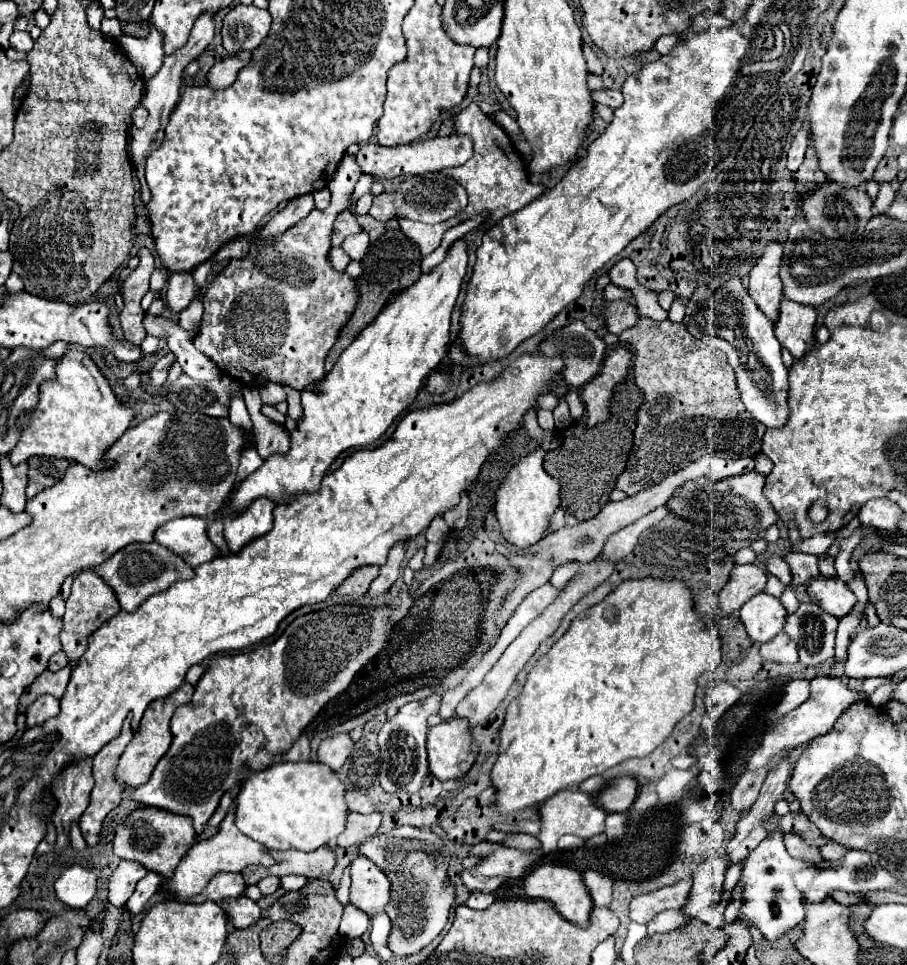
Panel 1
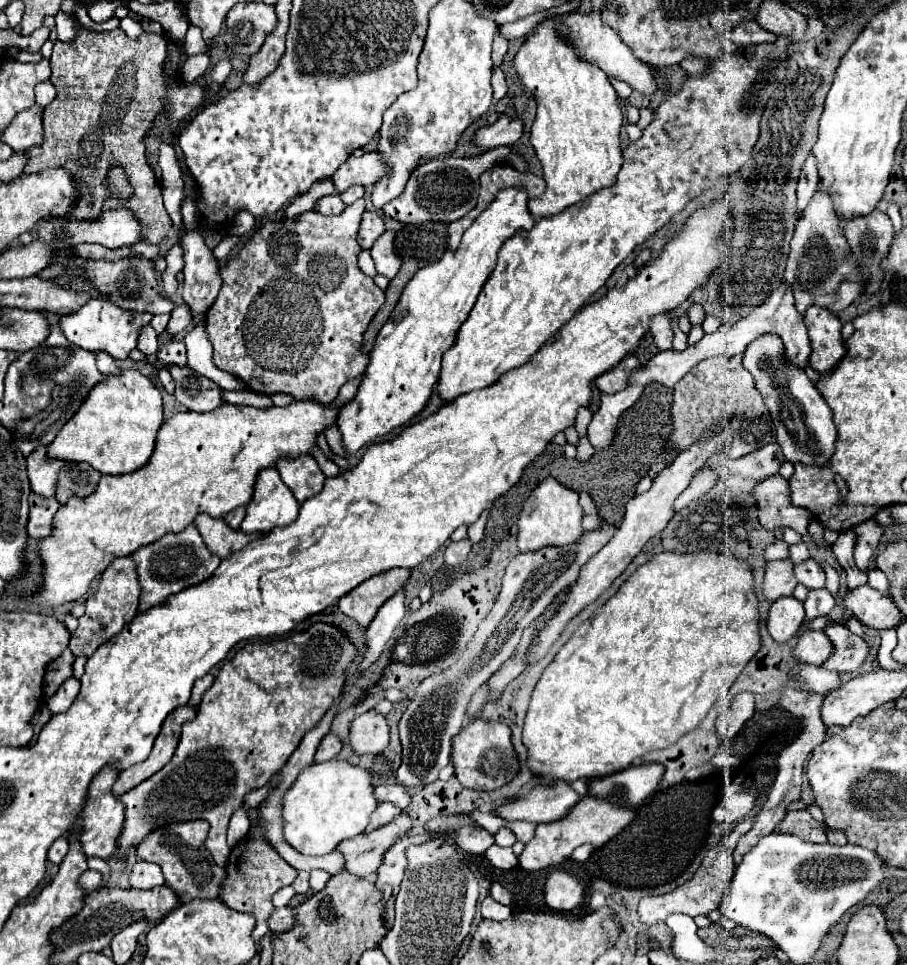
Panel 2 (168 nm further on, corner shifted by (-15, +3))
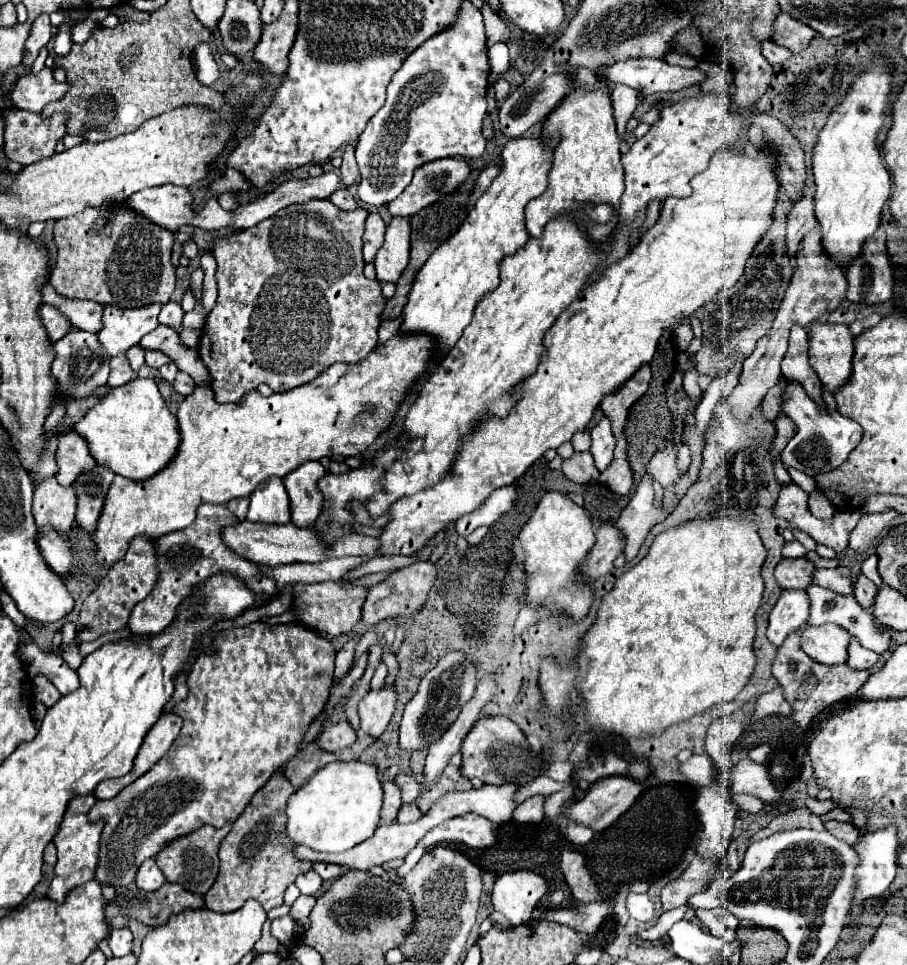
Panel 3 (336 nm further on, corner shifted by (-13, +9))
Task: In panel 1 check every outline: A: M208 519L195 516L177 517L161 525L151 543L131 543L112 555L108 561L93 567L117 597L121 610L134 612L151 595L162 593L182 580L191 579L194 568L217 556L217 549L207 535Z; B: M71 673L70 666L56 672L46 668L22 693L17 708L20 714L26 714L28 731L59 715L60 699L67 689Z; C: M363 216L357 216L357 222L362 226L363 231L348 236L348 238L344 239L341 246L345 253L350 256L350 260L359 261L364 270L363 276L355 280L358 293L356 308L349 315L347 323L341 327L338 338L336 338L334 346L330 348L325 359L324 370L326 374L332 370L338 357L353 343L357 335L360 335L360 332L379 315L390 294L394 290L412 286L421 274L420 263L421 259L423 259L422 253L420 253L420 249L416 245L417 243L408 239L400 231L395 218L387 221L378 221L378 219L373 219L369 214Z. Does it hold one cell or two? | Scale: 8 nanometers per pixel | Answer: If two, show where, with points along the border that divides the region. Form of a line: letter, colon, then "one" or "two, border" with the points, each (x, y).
A: two, border (153, 541), (155, 540), (175, 552), (193, 568)
B: two, border (59, 700), (52, 693), (42, 693), (26, 708), (25, 712)
C: two, border (363, 231), (367, 233), (368, 245), (359, 262)

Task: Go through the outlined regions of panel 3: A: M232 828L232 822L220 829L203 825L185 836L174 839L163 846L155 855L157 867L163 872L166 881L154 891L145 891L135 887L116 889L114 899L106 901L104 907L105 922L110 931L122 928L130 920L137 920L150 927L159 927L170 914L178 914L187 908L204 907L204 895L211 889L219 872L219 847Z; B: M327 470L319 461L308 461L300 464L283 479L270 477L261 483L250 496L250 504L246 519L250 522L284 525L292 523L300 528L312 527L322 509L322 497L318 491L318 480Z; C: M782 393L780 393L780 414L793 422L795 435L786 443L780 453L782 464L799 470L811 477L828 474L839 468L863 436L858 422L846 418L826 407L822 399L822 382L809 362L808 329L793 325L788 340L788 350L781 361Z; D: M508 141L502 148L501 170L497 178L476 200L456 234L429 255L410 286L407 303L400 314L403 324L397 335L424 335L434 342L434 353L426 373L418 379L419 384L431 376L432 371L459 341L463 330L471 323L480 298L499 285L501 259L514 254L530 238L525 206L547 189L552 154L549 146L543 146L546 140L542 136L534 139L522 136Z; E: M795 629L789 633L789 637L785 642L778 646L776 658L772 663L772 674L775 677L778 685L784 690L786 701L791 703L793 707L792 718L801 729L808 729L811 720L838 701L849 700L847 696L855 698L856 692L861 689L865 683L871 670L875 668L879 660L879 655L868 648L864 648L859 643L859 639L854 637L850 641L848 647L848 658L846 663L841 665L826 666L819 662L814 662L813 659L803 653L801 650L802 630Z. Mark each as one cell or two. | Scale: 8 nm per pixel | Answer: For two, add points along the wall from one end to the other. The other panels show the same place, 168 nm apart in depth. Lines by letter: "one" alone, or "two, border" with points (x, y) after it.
A: two, border (165, 881), (178, 883), (203, 897)
B: two, border (282, 479), (290, 504), (290, 519), (292, 522)
C: two, border (783, 379), (795, 380), (818, 404), (825, 407)
D: one
E: two, border (846, 662), (855, 669), (868, 668), (870, 670)

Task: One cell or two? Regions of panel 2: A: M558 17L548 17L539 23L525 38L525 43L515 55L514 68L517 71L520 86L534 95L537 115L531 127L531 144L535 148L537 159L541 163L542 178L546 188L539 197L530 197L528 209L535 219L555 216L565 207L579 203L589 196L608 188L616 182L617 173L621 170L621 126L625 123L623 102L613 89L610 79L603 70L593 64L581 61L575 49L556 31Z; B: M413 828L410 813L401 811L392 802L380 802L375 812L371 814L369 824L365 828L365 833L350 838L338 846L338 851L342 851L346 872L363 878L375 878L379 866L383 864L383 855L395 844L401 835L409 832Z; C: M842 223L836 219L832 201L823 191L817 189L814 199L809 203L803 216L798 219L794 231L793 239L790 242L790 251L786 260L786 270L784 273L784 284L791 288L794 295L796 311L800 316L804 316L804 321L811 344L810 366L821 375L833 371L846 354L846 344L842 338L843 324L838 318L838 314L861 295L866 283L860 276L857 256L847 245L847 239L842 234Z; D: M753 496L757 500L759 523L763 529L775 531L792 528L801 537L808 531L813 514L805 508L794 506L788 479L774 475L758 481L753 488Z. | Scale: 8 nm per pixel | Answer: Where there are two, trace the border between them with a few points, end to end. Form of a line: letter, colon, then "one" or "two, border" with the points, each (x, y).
A: one
B: two, border (402, 811), (373, 831), (364, 833)
C: two, border (805, 315), (805, 311), (810, 306), (825, 307), (837, 315)
D: one

